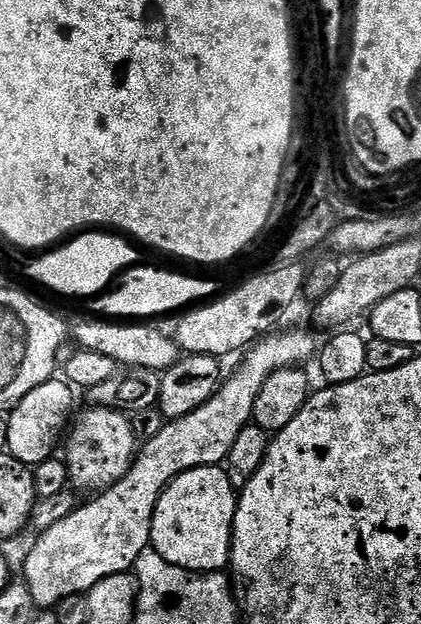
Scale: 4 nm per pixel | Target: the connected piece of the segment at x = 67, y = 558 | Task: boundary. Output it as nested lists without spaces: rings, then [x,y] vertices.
[[[281,331],[257,340],[245,352],[246,360],[239,365],[238,372],[231,379],[229,376],[215,391],[213,397],[204,405],[200,405],[200,409],[179,419],[169,420],[160,429],[160,433],[156,433],[156,437],[145,440],[137,448],[135,461],[128,469],[128,473],[123,479],[116,481],[116,485],[87,498],[90,500],[87,503],[85,500],[72,513],[68,513],[64,521],[56,521],[56,525],[52,525],[45,533],[33,540],[32,546],[25,552],[26,564],[23,565],[22,571],[26,574],[24,582],[32,593],[35,608],[57,608],[60,601],[72,595],[88,593],[104,577],[124,575],[133,568],[140,553],[144,553],[150,547],[154,506],[160,501],[166,486],[185,471],[191,471],[197,467],[216,467],[225,464],[236,437],[240,437],[240,429],[251,426],[256,397],[264,381],[268,381],[268,377],[272,377],[272,373],[280,369],[306,365],[309,359],[311,362],[315,358],[320,343],[319,340],[314,340],[312,332]]]

